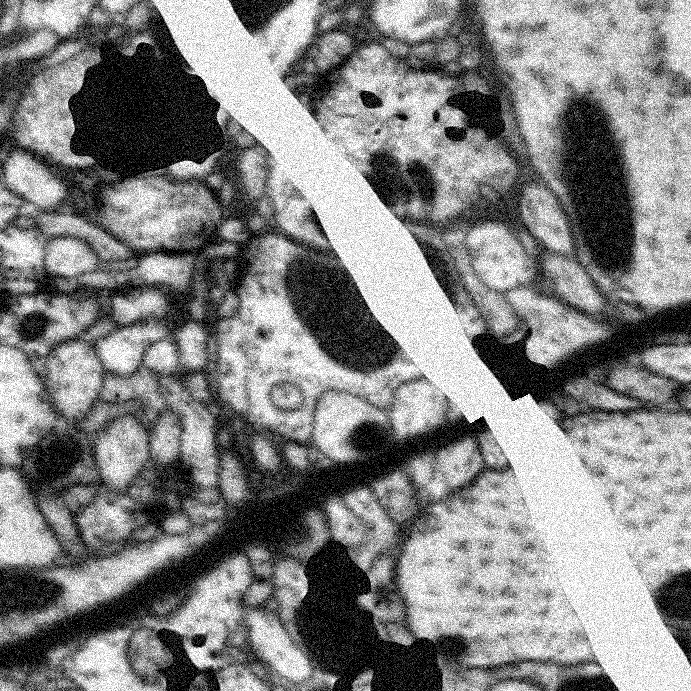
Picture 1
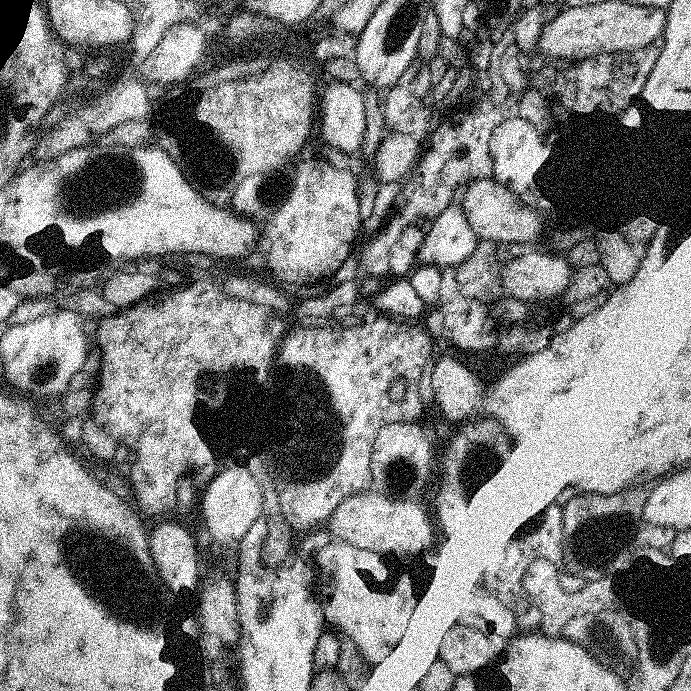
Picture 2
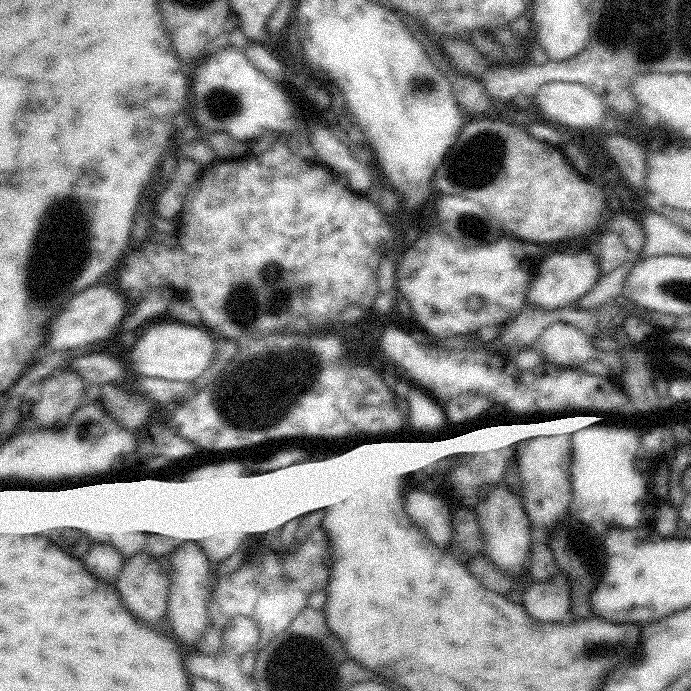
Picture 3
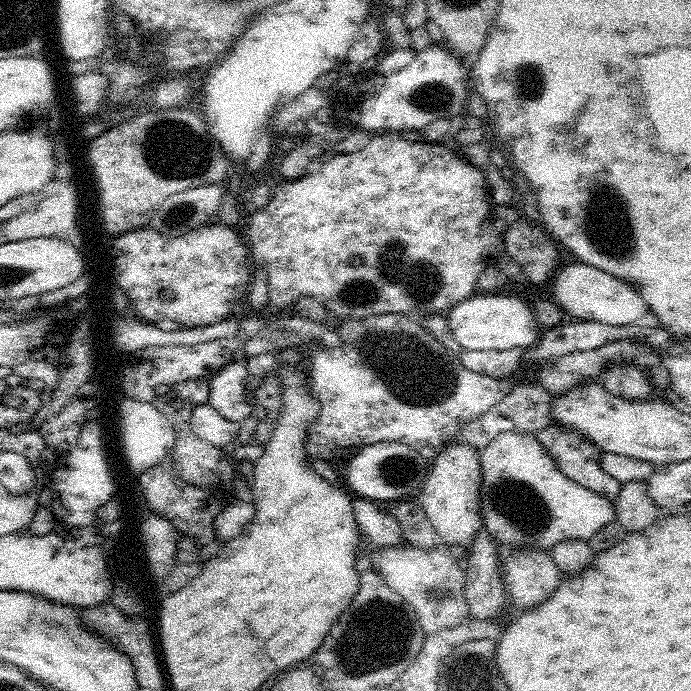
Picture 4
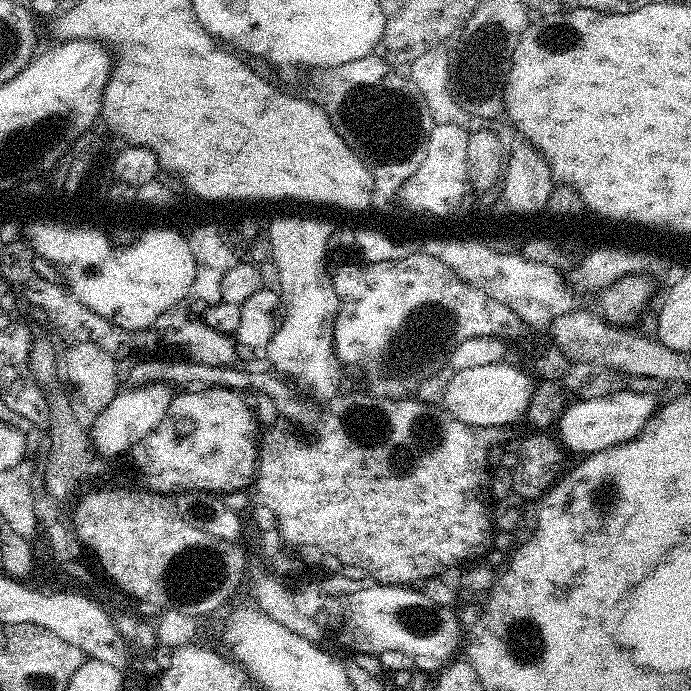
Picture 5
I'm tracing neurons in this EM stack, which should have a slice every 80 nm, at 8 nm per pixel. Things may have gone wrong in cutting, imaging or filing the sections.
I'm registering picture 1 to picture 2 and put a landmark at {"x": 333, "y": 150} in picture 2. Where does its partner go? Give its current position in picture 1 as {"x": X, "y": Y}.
{"x": 78, "y": 196}

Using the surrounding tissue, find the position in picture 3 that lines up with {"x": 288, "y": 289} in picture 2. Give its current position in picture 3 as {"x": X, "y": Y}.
{"x": 393, "y": 290}

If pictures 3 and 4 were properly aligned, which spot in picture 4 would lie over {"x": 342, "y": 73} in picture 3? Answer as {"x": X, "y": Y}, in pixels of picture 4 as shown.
{"x": 318, "y": 65}

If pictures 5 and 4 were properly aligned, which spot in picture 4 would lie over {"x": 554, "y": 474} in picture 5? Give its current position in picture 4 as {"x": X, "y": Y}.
{"x": 556, "y": 248}

